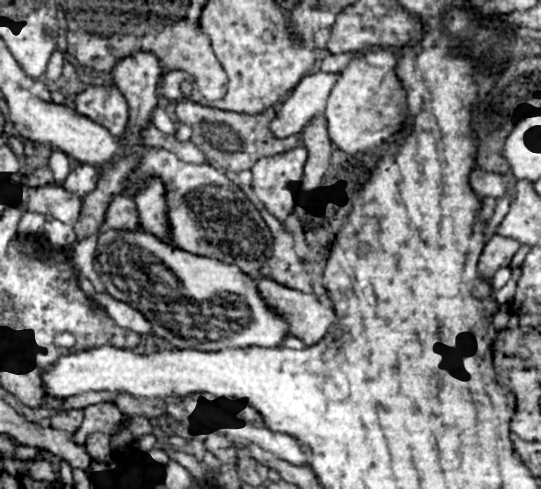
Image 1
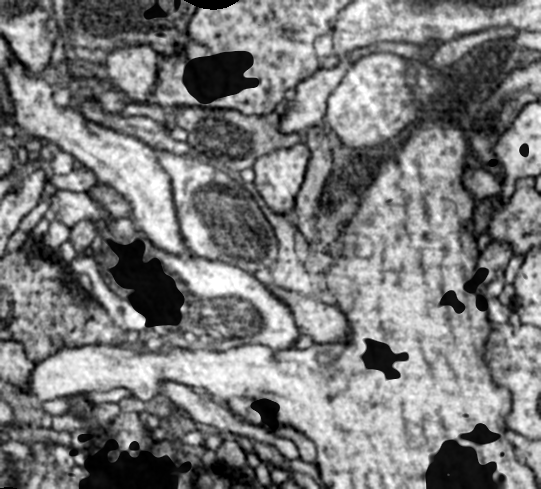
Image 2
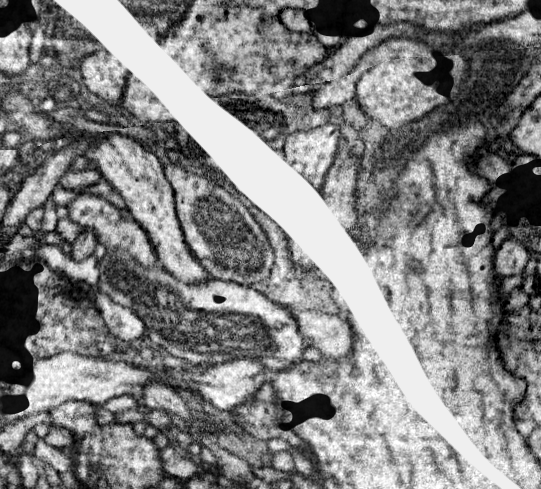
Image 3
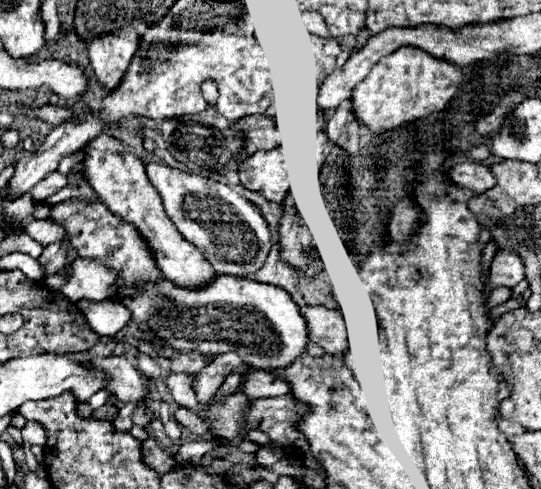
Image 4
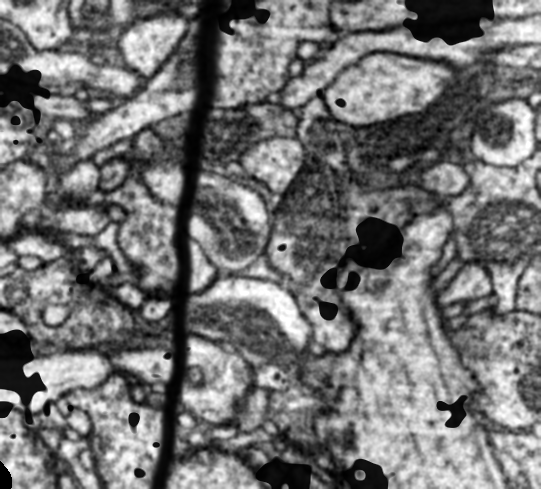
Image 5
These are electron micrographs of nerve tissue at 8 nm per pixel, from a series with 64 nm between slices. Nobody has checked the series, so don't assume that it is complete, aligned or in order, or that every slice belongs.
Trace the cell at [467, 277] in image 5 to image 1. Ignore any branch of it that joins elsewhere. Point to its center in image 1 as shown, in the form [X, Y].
[499, 252]

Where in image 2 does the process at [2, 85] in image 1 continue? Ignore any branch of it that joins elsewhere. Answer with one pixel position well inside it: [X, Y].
[121, 161]

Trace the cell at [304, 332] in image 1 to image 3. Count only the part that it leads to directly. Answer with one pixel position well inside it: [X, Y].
[328, 332]

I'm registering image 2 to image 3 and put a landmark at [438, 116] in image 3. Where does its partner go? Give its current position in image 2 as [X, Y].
[414, 131]

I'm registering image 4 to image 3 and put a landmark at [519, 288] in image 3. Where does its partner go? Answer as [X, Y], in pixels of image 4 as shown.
[519, 293]

